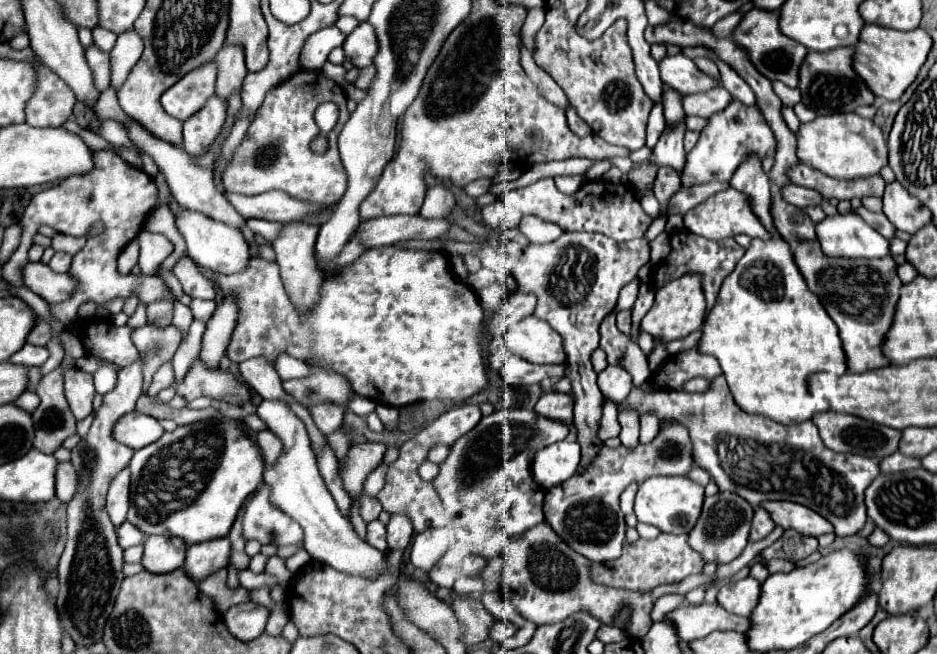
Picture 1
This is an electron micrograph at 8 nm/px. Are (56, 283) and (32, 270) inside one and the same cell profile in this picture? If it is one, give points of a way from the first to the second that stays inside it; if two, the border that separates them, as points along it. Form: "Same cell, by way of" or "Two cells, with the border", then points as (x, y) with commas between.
Same cell, by way of (40, 283)

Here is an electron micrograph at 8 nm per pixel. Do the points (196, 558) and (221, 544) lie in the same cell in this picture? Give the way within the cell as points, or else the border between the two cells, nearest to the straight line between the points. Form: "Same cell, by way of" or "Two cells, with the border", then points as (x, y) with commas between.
Same cell, by way of (208, 554)

